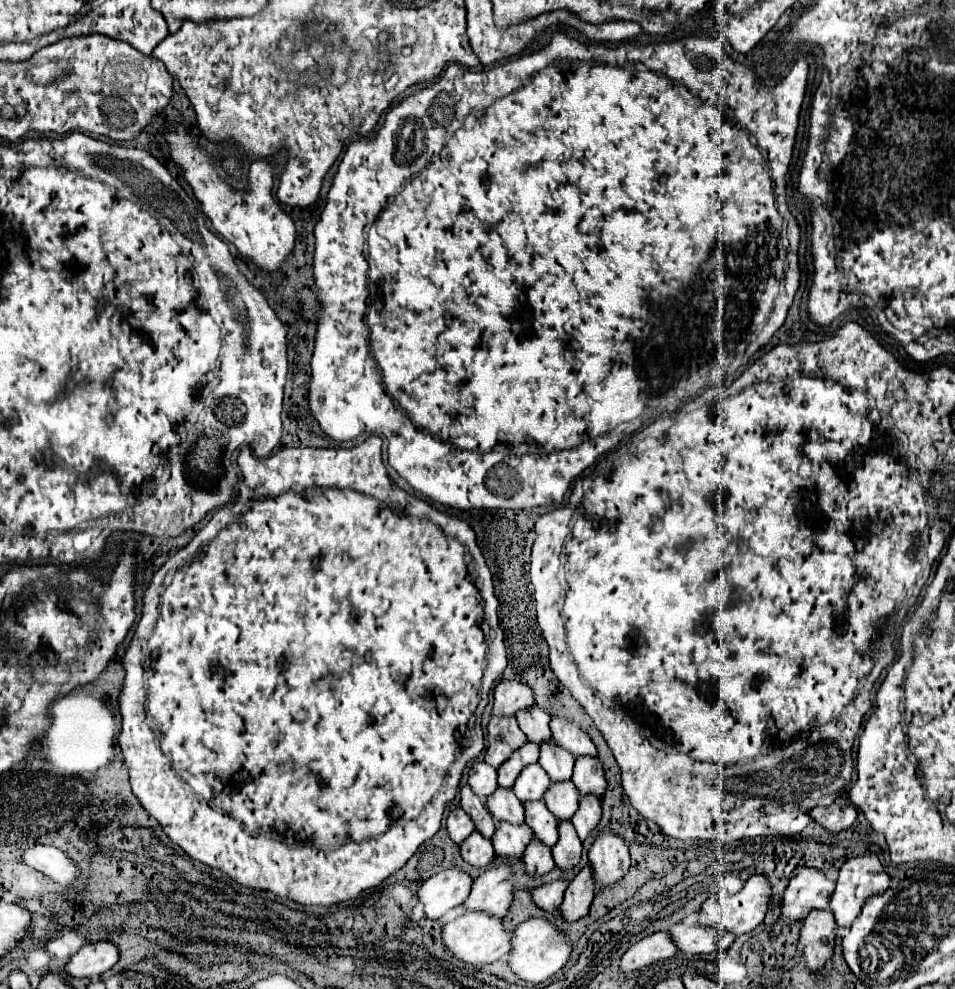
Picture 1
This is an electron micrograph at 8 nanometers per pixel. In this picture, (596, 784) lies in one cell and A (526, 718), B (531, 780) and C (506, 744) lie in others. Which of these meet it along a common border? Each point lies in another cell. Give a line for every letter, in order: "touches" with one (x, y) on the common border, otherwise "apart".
A: apart
B: apart
C: apart

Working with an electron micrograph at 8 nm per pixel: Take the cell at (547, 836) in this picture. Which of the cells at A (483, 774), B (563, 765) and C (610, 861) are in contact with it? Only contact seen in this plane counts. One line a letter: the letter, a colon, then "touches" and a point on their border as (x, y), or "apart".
A: apart
B: apart
C: apart

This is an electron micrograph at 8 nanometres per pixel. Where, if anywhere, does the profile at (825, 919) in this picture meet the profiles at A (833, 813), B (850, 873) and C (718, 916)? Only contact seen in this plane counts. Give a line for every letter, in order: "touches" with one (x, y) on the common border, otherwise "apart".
A: apart
B: touches (833, 916)
C: apart

